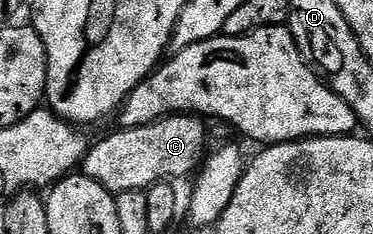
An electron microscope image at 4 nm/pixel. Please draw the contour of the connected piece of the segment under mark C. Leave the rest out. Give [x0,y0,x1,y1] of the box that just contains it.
[80,114,207,196]

